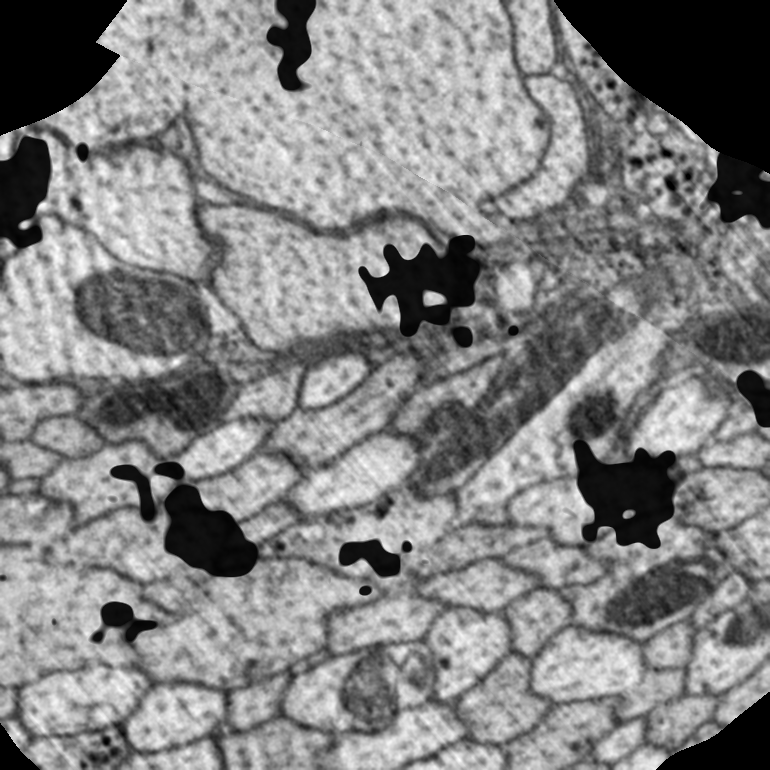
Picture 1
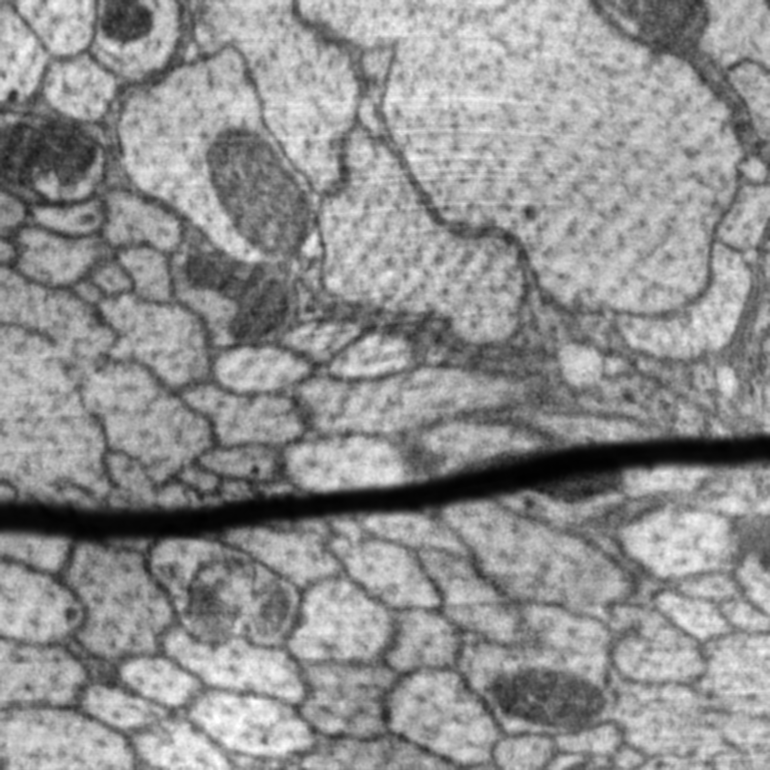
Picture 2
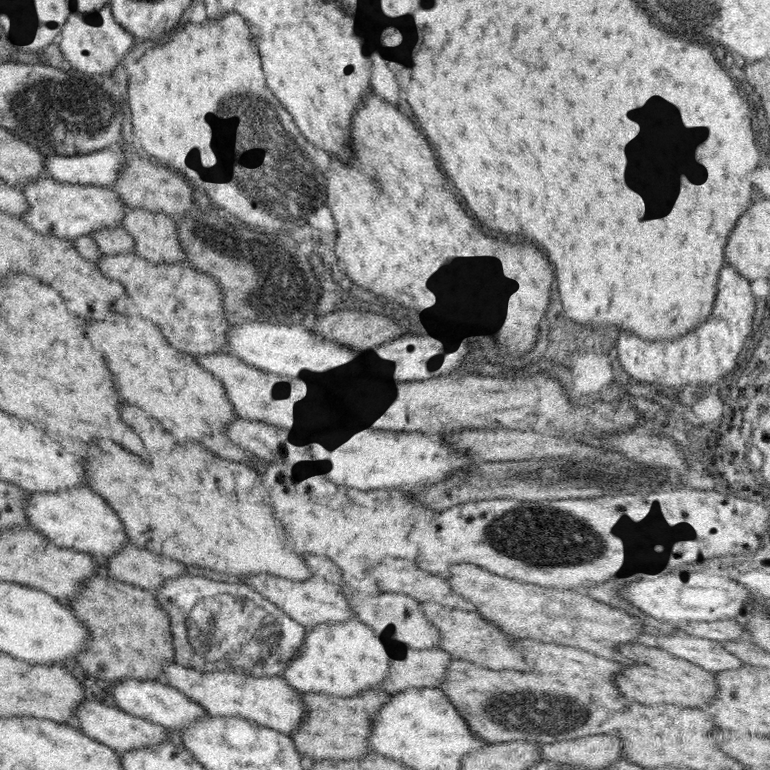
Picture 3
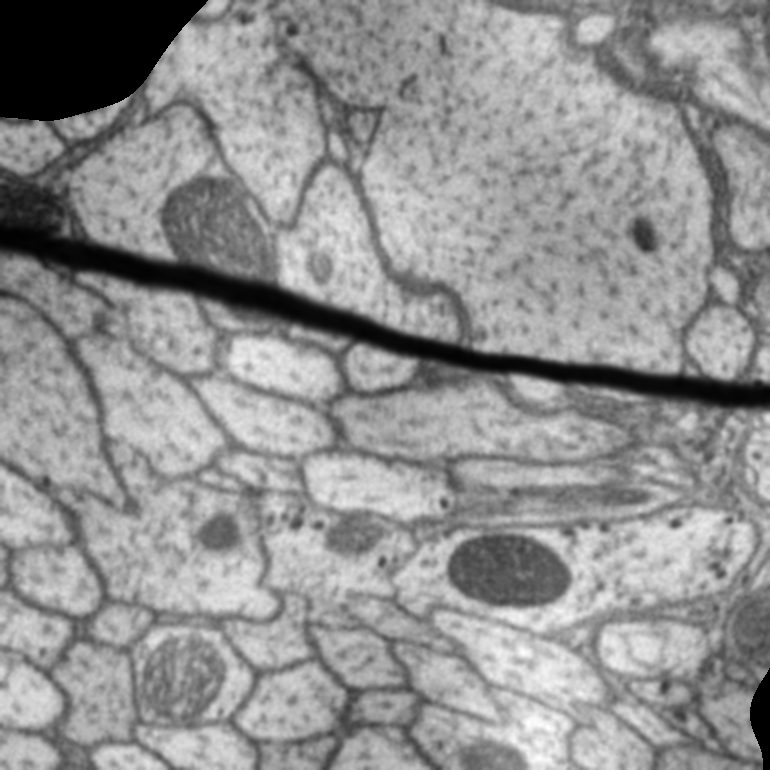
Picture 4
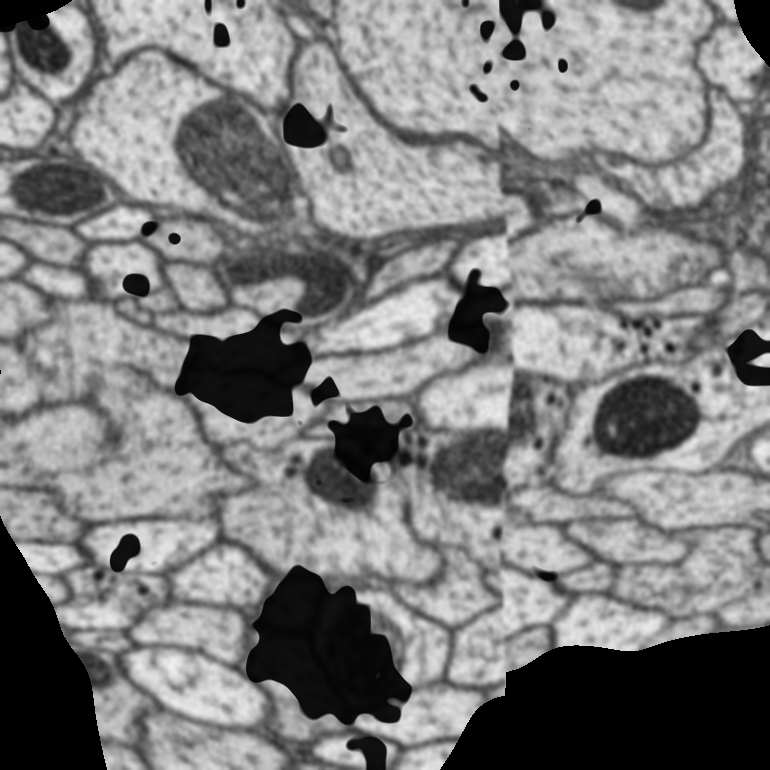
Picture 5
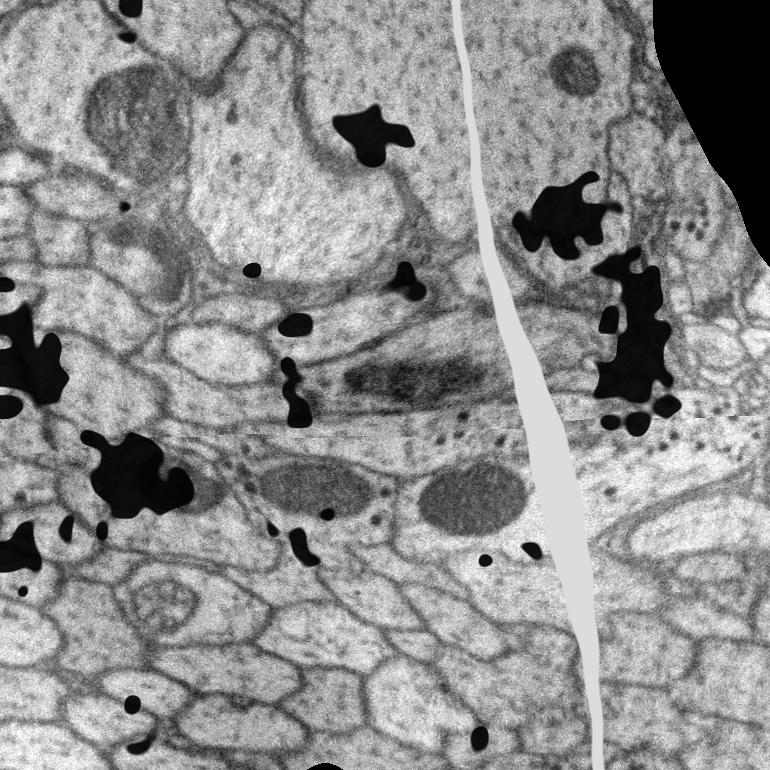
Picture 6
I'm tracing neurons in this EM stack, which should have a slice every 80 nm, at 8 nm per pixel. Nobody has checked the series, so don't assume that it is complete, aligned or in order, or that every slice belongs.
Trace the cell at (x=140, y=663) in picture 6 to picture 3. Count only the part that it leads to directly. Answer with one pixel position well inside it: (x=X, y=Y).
(x=131, y=636)

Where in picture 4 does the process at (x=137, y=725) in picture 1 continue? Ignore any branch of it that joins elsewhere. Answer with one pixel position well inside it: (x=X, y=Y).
(x=64, y=580)

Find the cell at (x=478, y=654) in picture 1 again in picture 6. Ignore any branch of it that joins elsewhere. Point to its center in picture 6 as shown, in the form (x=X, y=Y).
(x=314, y=634)

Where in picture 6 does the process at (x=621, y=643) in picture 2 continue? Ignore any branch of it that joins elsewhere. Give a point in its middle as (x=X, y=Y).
(x=639, y=651)

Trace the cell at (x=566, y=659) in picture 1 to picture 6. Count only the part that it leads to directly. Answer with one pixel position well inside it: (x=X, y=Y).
(x=408, y=700)

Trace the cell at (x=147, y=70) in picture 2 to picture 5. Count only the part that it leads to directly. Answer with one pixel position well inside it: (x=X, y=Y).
(x=53, y=47)

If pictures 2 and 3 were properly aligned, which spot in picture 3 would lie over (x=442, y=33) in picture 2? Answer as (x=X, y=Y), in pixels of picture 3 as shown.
(x=482, y=27)

